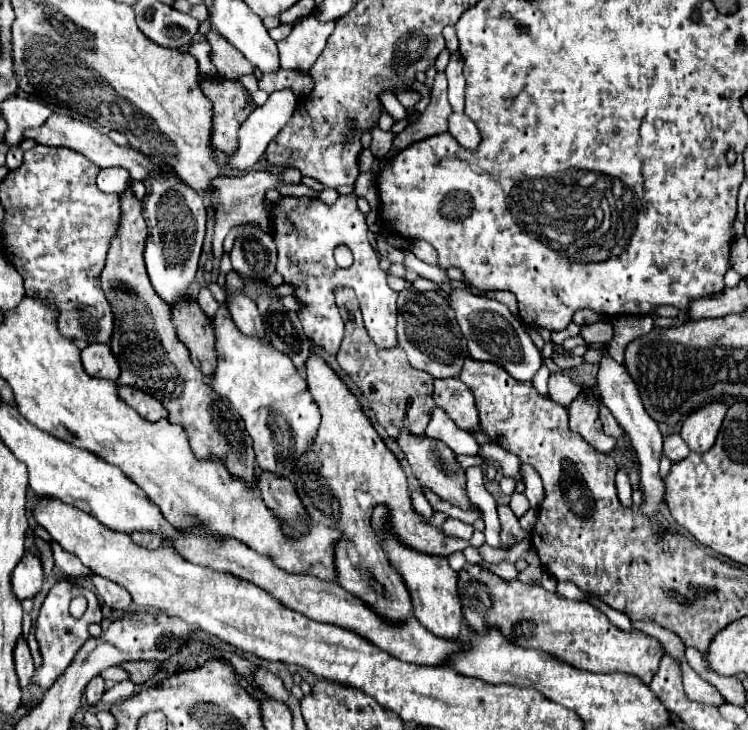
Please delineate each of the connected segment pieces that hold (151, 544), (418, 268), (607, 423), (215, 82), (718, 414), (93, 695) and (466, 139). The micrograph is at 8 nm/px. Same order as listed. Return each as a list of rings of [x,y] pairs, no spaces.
[[[135,531],[131,537],[133,537],[141,547],[147,547],[147,549],[157,549],[157,547],[163,545],[163,539],[161,539],[157,533],[153,533],[153,531]]]
[[[405,249],[405,253],[407,253],[405,265],[411,267],[419,277],[425,277],[425,279],[429,279],[429,281],[433,281],[433,283],[437,283],[437,285],[447,283],[447,275],[445,275],[445,271],[443,271],[441,267],[437,267],[437,265],[433,267],[433,265],[427,265],[427,263],[419,261],[409,249]]]
[[[601,407],[601,421],[603,421],[603,431],[605,431],[609,437],[619,439],[619,437],[623,435],[621,425],[615,421],[615,417],[613,417],[605,407]]]
[[[207,77],[200,79],[199,86],[205,97],[213,103],[213,127],[211,127],[211,149],[215,153],[231,153],[237,145],[237,129],[243,121],[243,117],[247,117],[247,113],[251,113],[251,109],[255,109],[249,103],[247,97],[247,89],[237,83],[237,81],[229,81],[223,77]]]
[[[713,401],[695,409],[681,427],[681,437],[695,453],[705,453],[715,443],[719,427],[723,423],[727,405],[721,401]]]
[[[97,675],[97,677],[93,677],[93,679],[89,681],[89,685],[85,687],[85,697],[87,697],[89,705],[95,705],[95,703],[101,699],[103,693],[105,693],[105,681],[103,681],[101,675]]]
[[[451,113],[449,119],[449,133],[465,147],[465,149],[475,149],[475,145],[479,145],[479,131],[475,127],[475,123],[471,123],[467,119],[465,113]]]

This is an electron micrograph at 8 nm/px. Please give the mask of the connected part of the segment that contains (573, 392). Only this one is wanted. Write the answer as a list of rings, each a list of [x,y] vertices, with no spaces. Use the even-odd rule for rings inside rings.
[[[561,373],[551,375],[549,377],[549,397],[551,397],[551,401],[567,407],[581,393],[581,387],[579,385],[565,385],[565,381],[567,381],[567,377]]]

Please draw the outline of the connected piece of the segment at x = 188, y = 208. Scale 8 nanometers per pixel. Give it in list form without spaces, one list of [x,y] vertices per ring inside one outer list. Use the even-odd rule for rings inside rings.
[[[169,173],[167,181],[147,181],[143,217],[149,229],[149,237],[145,241],[143,259],[153,289],[163,301],[169,303],[169,307],[173,307],[173,303],[179,303],[181,297],[185,299],[189,295],[191,283],[195,281],[201,245],[205,237],[205,213],[205,199],[191,187],[183,185],[175,175]]]

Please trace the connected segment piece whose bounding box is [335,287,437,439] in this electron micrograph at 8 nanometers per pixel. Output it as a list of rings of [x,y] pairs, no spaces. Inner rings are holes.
[[[351,287],[335,289],[335,303],[345,321],[345,339],[337,353],[339,367],[353,379],[353,383],[361,389],[363,397],[369,401],[369,407],[379,419],[379,425],[387,431],[389,437],[397,439],[401,431],[409,431],[411,435],[419,435],[427,429],[433,409],[437,407],[433,401],[433,377],[429,373],[417,371],[409,365],[403,349],[377,349],[373,341],[369,341],[367,331],[363,327],[363,319],[359,313],[357,295]]]

